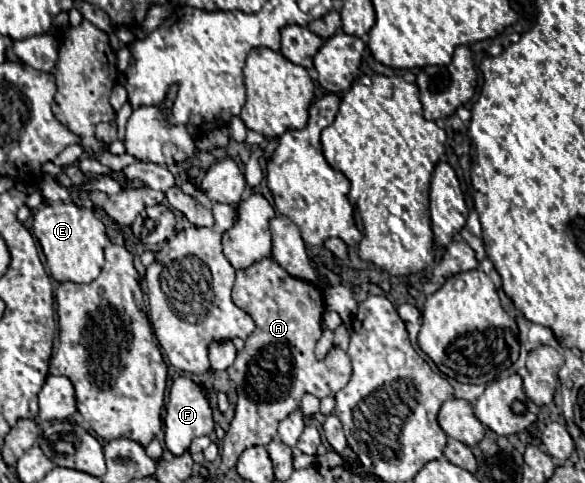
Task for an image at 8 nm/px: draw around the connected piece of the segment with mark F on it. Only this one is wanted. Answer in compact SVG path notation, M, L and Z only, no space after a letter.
M187 376L175 378L169 390L169 402L165 406L165 444L169 452L179 456L189 448L193 438L209 436L211 432L213 432L213 414L211 414L209 400L203 396L199 384Z

